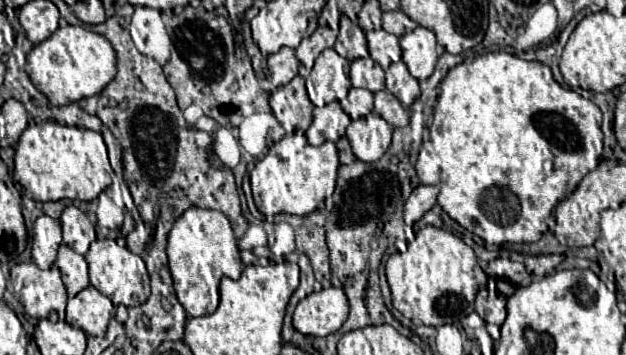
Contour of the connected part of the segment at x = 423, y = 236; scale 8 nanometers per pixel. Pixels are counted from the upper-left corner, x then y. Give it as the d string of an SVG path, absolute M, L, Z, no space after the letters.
M426 225L416 233L416 239L408 243L406 253L394 253L386 261L386 279L392 291L392 305L408 317L416 325L430 325L430 327L440 327L440 325L456 325L460 323L466 315L474 311L474 299L476 293L487 284L488 276L478 264L478 259L474 251L458 237L452 233Z

